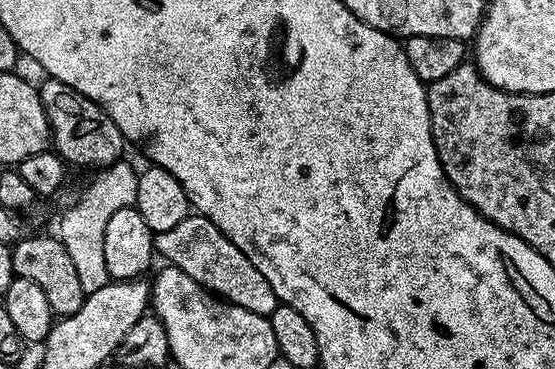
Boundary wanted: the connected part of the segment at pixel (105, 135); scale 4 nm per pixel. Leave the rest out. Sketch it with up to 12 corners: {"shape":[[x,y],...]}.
{"shape":[[38,89],[52,149],[67,166],[123,156],[120,127],[80,91]]}

